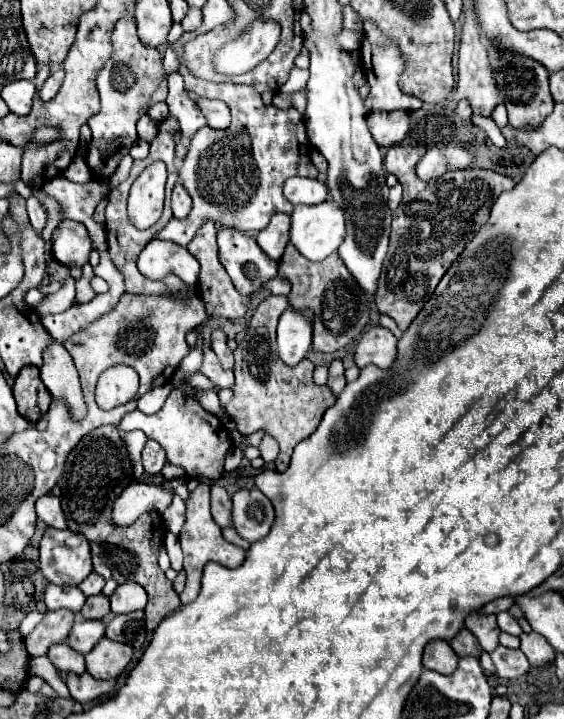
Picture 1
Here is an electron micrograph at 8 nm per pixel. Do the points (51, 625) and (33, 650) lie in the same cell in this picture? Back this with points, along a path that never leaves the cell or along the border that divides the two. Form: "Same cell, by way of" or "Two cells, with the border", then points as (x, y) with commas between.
Same cell, by way of (47, 640)

